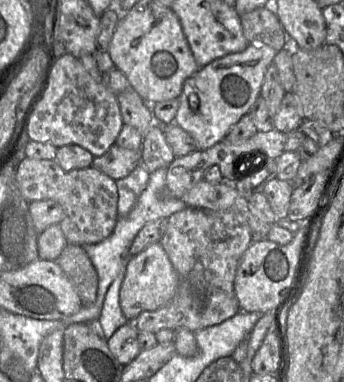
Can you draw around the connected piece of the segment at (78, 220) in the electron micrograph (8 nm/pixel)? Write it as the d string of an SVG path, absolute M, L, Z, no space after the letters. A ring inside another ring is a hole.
M25 157L19 164L16 174L16 182L22 196L28 201L54 200L64 210L64 218L60 227L68 243L80 245L97 244L108 238L116 226L118 220L118 190L116 181L90 166L84 169L66 171L56 162L49 159L31 159Z

